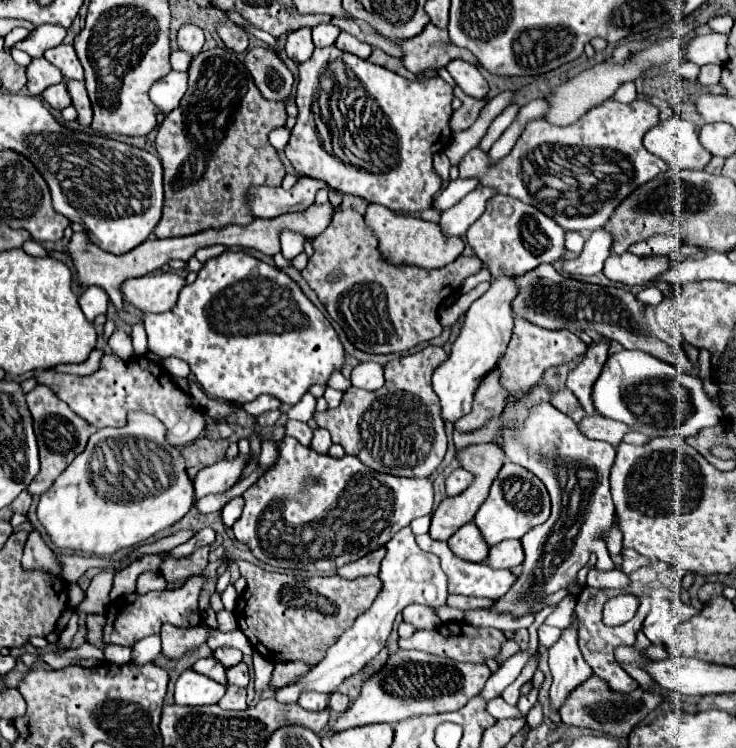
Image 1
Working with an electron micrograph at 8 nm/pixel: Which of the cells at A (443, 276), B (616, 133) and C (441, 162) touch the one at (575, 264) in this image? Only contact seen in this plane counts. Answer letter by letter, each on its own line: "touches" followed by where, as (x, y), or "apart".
A: apart
B: touches (595, 229)
C: apart

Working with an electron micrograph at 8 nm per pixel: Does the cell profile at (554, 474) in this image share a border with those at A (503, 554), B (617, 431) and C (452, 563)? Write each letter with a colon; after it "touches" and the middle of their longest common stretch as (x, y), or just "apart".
A: touches (523, 551)
B: touches (590, 437)
C: touches (512, 585)

